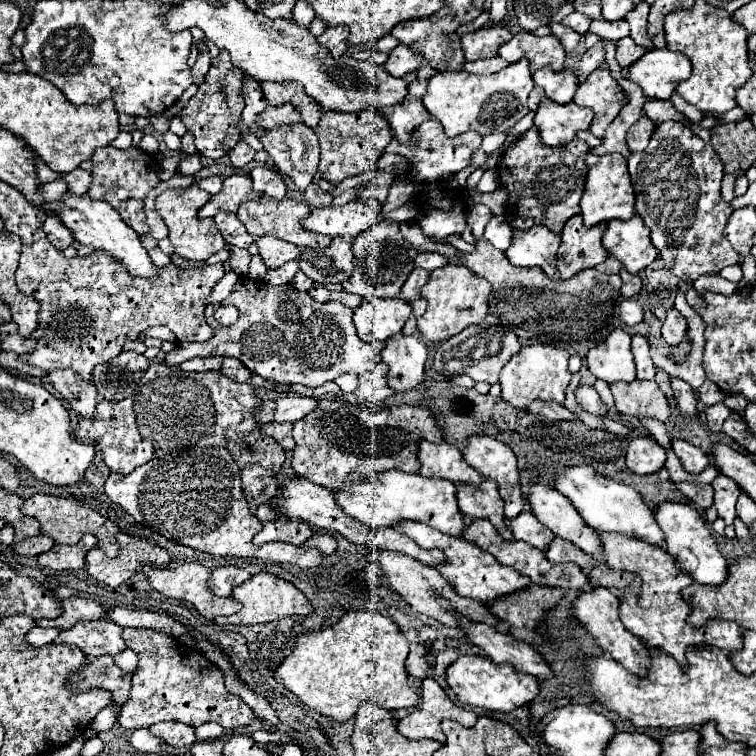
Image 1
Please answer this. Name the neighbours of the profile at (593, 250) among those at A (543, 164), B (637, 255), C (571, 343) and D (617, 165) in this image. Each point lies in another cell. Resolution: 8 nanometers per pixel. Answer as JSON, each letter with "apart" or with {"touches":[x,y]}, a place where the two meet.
{"A":{"touches":[567,220]},"B":{"touches":[601,241]},"C":{"touches":[575,273]},"D":{"touches":[591,226]}}

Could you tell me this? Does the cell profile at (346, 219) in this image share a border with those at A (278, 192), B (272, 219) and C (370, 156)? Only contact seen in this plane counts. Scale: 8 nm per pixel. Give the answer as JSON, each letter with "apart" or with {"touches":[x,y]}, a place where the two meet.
{"A":"apart","B":{"touches":[312,230]},"C":"apart"}

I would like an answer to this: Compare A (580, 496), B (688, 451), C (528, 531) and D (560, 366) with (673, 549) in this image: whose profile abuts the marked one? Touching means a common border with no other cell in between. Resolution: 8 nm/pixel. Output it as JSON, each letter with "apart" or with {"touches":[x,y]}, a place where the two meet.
{"A":{"touches":[658,527]},"B":"apart","C":"apart","D":"apart"}

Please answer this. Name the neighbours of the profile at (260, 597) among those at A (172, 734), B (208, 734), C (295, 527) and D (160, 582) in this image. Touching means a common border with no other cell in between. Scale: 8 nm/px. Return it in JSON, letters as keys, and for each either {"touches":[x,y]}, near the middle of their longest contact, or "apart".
{"A":"apart","B":"apart","C":"apart","D":{"touches":[238,603]}}

